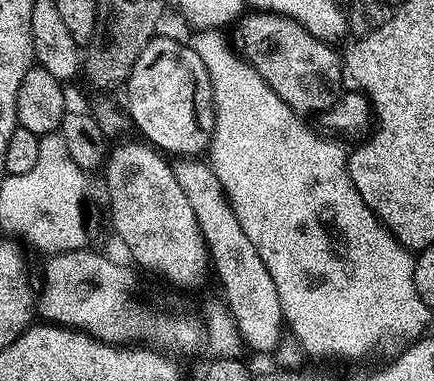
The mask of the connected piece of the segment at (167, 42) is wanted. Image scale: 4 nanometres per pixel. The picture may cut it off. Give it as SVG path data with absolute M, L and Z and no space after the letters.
M164 34L154 36L135 58L124 92L123 104L132 127L137 127L152 147L165 154L174 152L177 158L197 158L208 149L213 136L213 87L203 58L188 43L180 44Z

